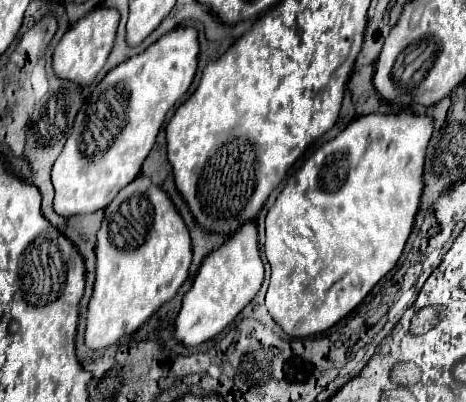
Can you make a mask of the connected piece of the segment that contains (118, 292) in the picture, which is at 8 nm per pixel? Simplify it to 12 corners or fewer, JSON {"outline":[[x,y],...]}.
{"outline":[[138,175],[104,209],[86,347],[182,287],[190,235]]}

